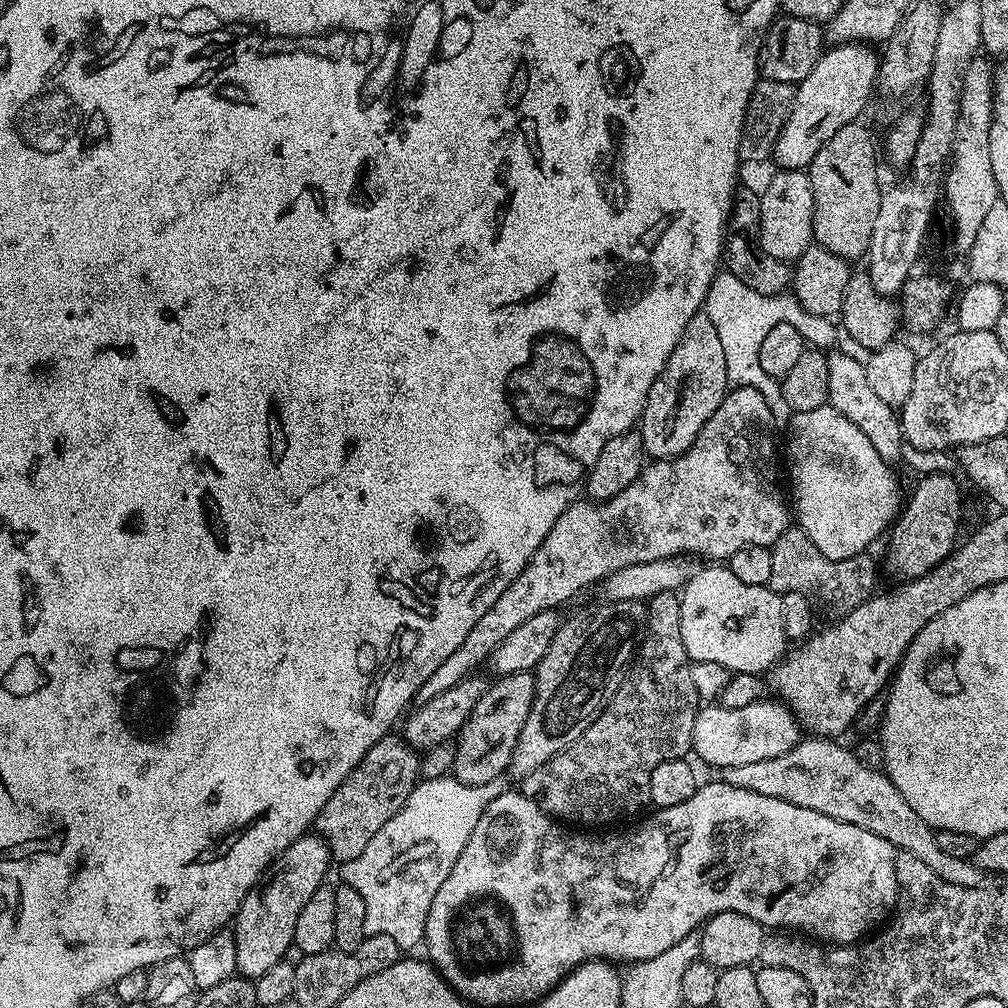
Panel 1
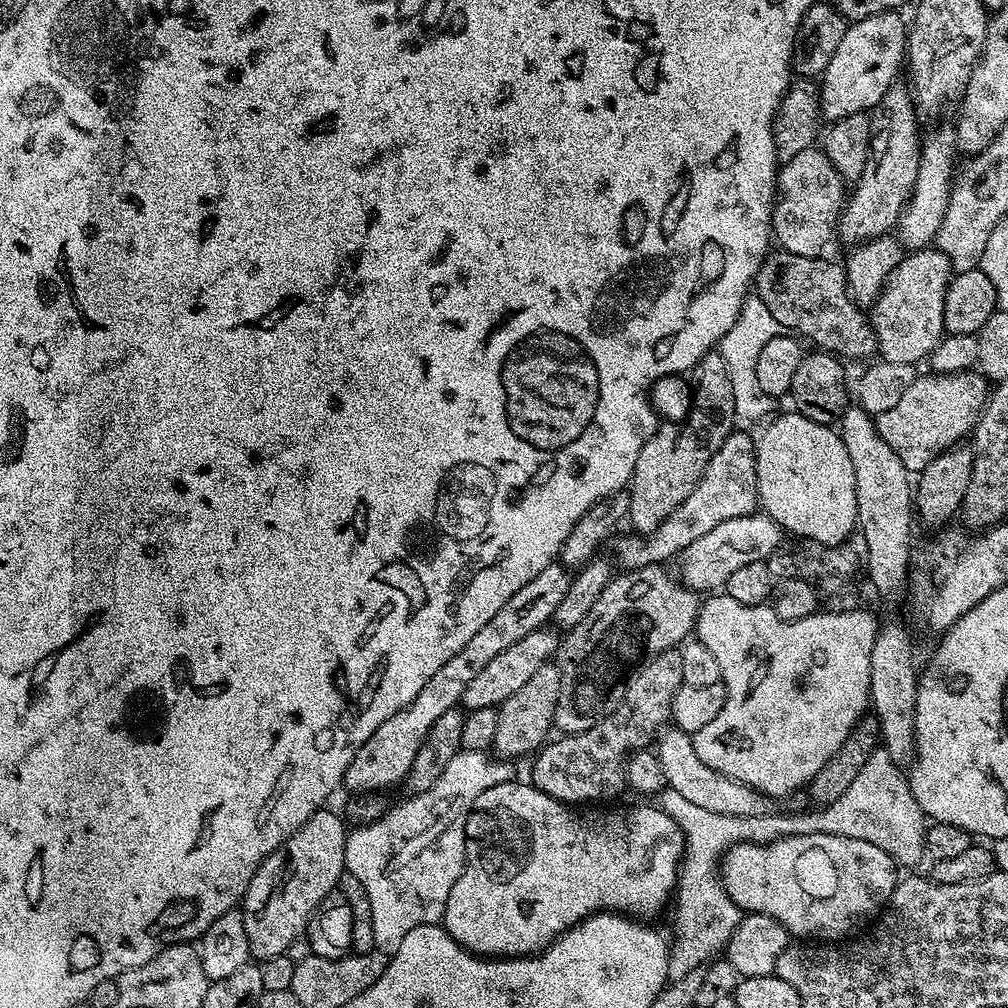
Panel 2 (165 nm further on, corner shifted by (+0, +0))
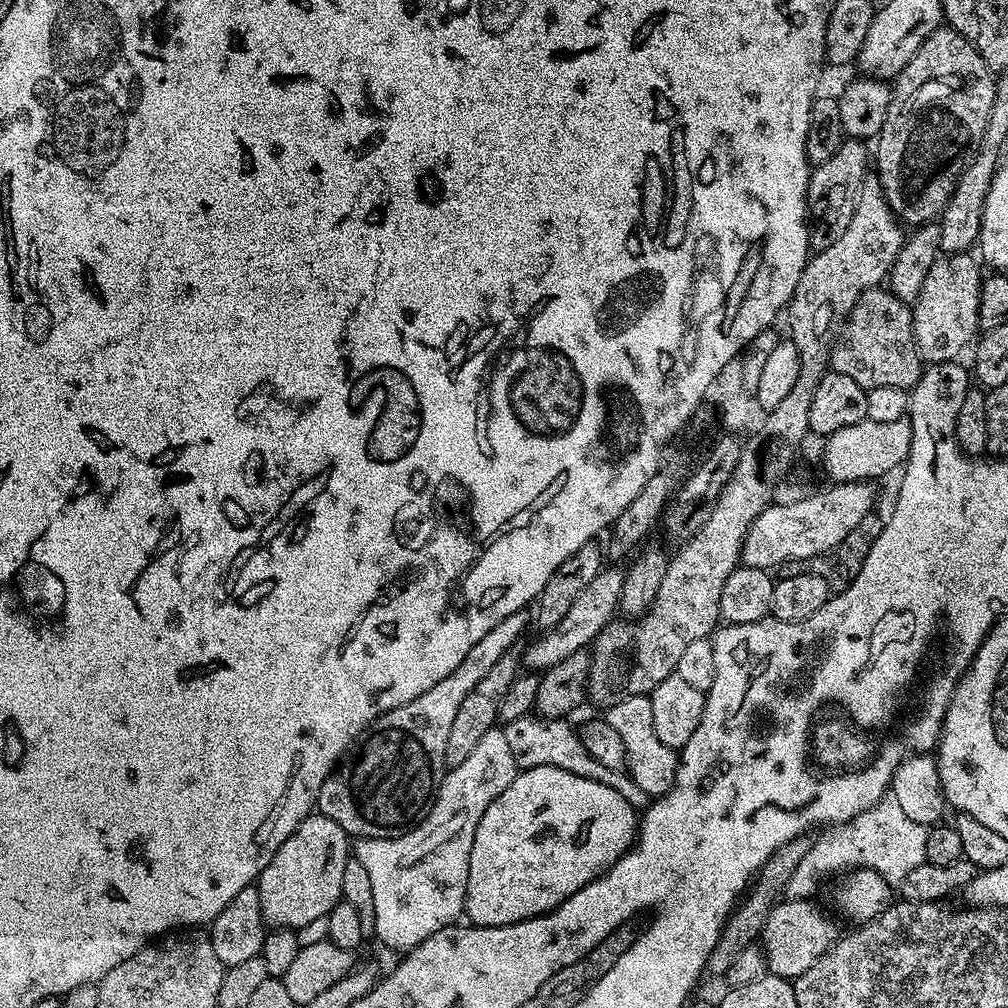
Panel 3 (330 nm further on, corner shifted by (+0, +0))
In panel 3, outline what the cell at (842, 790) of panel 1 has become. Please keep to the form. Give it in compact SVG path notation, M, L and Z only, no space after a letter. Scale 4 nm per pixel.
M651 695L631 696L617 704L607 705L606 719L610 726L618 730L622 746L626 750L626 771L632 781L649 798L664 796L676 777L677 749L666 746L654 734L654 710L650 710Z

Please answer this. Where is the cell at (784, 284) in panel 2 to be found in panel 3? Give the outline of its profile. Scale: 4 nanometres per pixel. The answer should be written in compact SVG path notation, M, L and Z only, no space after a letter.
M877 286L868 288L846 313L848 329L839 333L830 353L831 371L854 378L864 389L898 386L910 390L922 371L920 352L912 333L912 310L890 290Z

